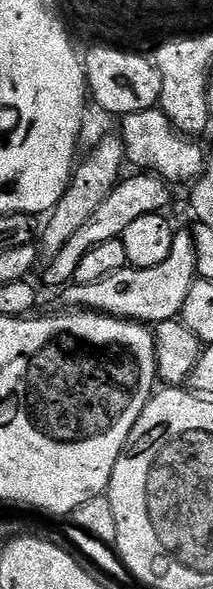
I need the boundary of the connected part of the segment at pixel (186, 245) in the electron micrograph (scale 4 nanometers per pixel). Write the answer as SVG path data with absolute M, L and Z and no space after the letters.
M182 230L176 232L174 246L170 250L170 258L153 268L126 267L118 270L118 274L110 274L110 278L102 278L102 282L90 282L89 284L73 283L63 289L62 295L69 309L101 312L104 316L116 316L120 320L137 320L140 324L159 326L167 320L177 319L186 302L186 294L190 294L190 286L197 279L196 251L194 250L194 238L191 231Z

